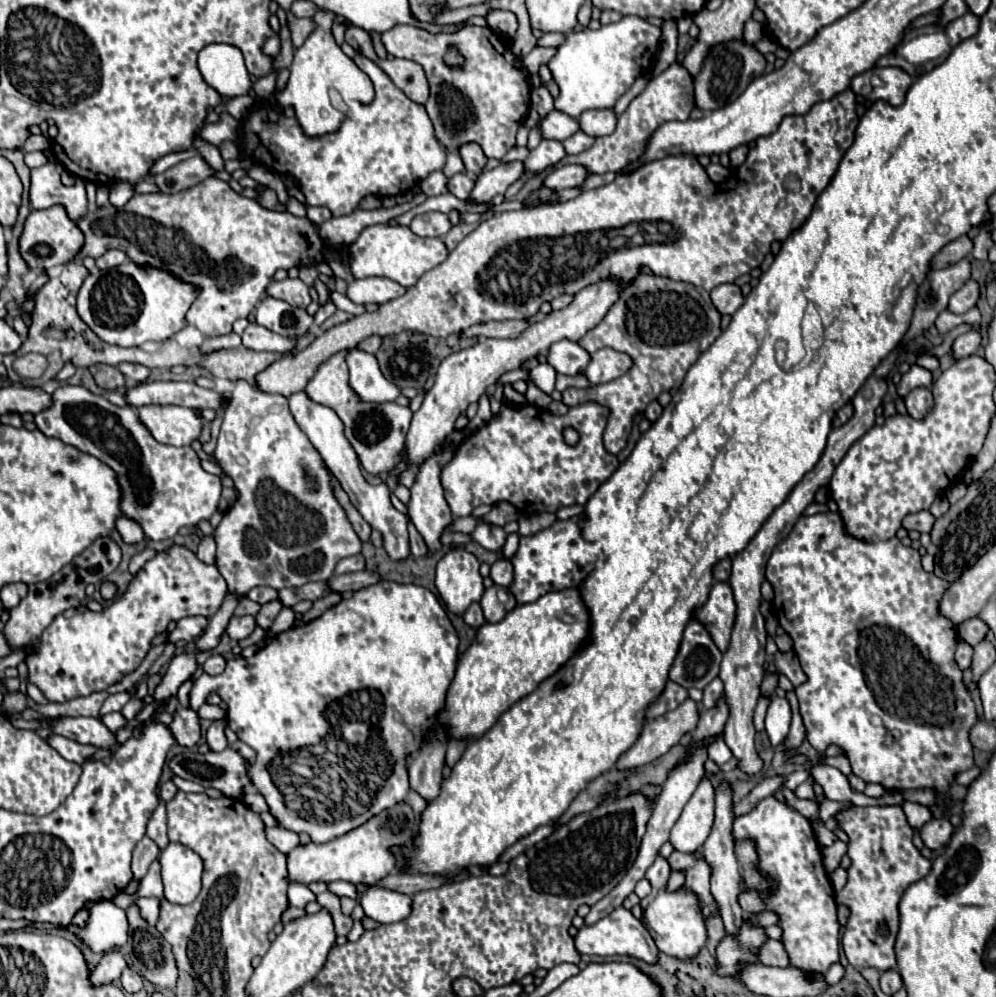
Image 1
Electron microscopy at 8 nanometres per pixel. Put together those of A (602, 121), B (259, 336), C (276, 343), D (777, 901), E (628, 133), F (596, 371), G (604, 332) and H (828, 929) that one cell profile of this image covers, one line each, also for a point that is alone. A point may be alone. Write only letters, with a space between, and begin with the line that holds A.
A
B C
D H
E
F
G

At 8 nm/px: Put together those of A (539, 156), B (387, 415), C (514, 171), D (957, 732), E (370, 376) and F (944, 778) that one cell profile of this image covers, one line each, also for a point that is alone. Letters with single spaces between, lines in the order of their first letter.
A
B
C
D F
E

